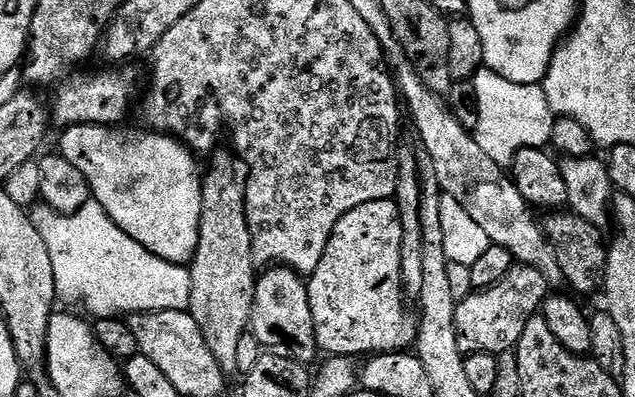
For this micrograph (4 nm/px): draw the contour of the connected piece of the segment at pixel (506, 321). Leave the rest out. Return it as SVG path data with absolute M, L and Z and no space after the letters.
M512 264L509 275L503 276L493 287L473 291L455 307L455 334L457 347L464 355L469 353L509 353L514 350L521 339L521 331L525 331L527 321L536 316L543 308L543 301L549 295L549 283L540 269L531 265Z

